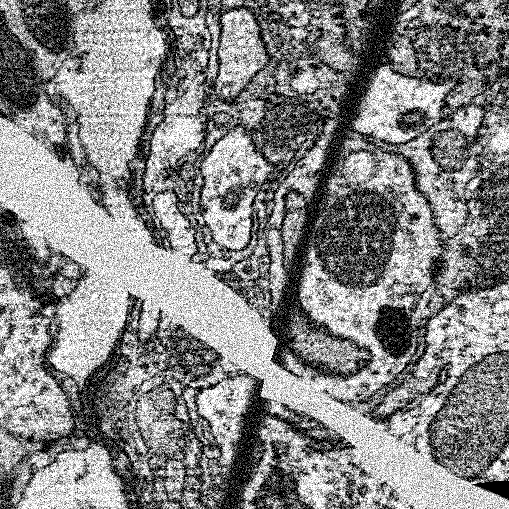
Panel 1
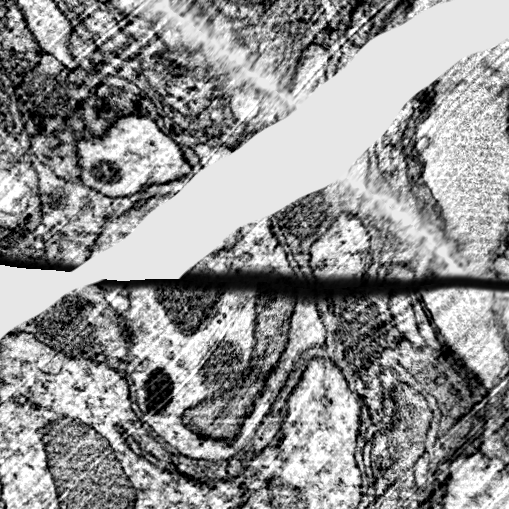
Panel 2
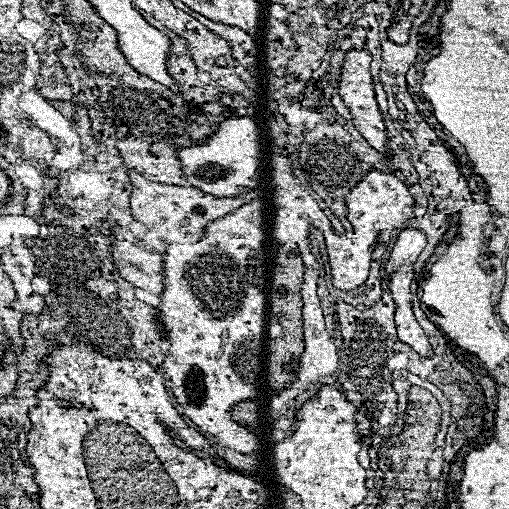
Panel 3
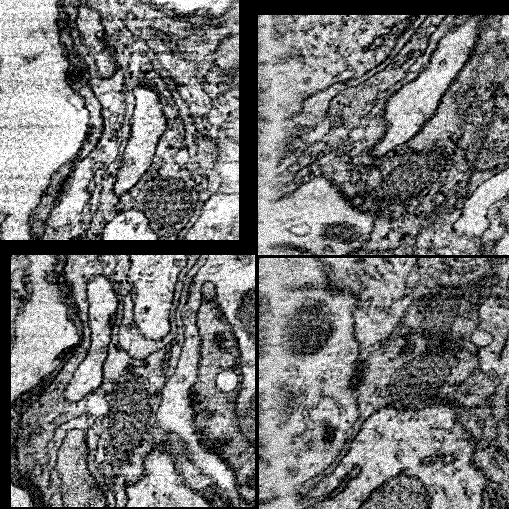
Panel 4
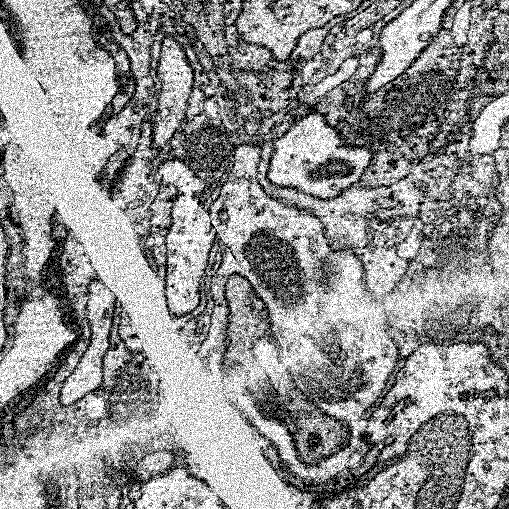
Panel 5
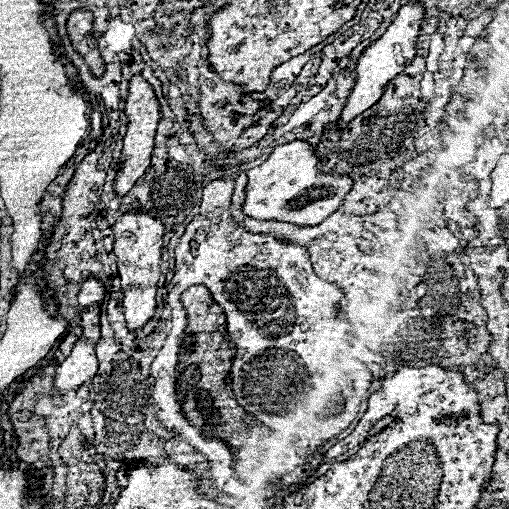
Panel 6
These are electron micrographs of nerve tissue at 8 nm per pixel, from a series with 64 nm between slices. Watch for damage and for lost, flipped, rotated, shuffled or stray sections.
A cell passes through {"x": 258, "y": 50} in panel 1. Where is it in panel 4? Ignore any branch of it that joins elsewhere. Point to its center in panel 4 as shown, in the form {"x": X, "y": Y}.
{"x": 148, "y": 124}

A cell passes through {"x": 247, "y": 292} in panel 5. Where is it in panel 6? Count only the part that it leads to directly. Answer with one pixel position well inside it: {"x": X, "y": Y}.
{"x": 203, "y": 382}

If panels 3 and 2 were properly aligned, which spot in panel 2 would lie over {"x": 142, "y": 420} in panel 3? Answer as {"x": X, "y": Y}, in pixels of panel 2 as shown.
{"x": 106, "y": 424}

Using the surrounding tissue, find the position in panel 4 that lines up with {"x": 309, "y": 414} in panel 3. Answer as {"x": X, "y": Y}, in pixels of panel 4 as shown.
{"x": 178, "y": 459}

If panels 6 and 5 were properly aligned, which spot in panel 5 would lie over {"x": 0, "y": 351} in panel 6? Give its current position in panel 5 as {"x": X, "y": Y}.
{"x": 3, "y": 364}

